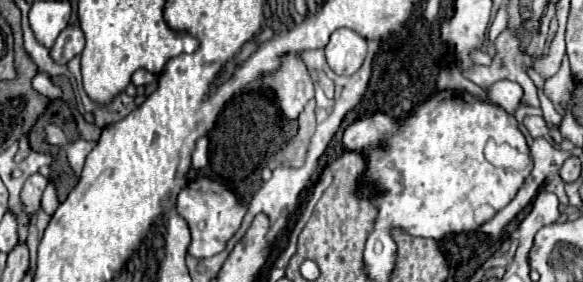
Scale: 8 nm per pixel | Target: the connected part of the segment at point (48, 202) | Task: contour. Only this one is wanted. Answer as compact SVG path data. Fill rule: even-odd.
M49 181L41 200L42 209L51 217L59 206L54 181Z

